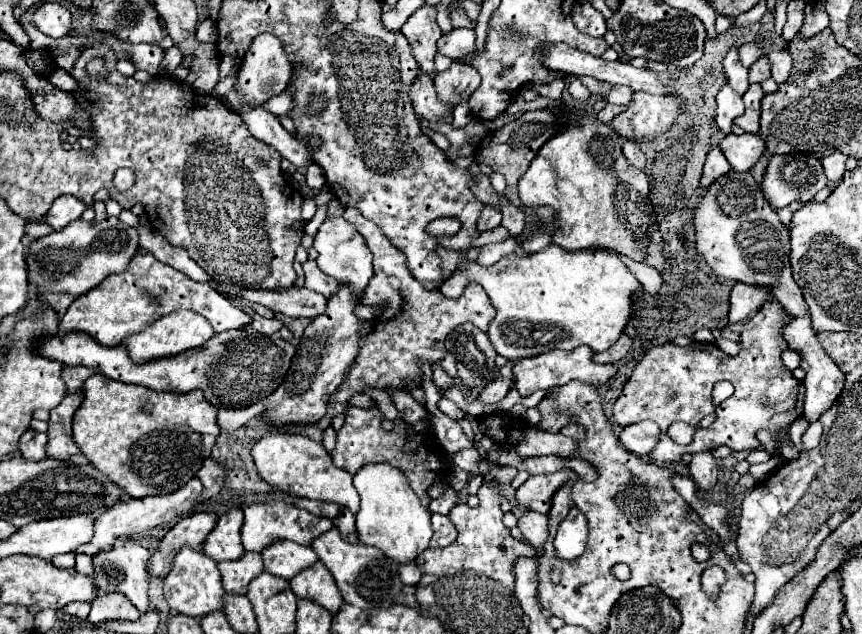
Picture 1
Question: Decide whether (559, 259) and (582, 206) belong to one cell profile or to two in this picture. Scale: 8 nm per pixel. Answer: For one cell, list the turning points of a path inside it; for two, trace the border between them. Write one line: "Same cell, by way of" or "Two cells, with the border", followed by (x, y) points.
Two cells, with the border (558, 245), (561, 248), (563, 248), (563, 250), (570, 251), (597, 249), (601, 247), (616, 252), (618, 255)

